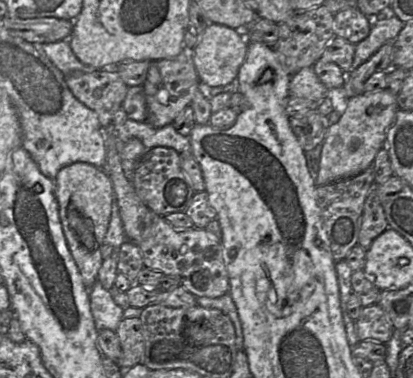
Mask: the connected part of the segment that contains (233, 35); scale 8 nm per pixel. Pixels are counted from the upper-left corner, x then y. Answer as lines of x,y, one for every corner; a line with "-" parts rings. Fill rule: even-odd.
208,23
193,49
194,65
201,83
209,87
225,86
235,80
247,55
248,41
241,32
220,25

